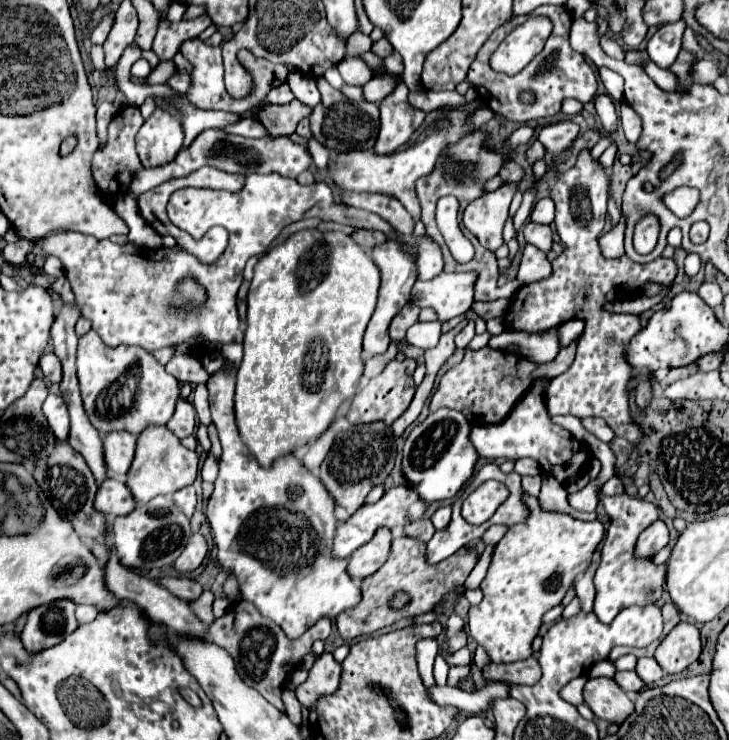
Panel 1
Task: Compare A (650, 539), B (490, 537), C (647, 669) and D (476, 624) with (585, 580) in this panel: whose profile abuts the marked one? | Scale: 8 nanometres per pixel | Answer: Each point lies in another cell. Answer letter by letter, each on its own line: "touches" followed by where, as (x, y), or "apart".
A: apart
B: apart
C: apart
D: touches (581, 573)

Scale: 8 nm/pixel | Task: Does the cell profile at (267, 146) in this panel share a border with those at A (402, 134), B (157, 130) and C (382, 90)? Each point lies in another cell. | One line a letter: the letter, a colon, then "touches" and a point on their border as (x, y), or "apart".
A: apart
B: touches (164, 164)
C: apart

